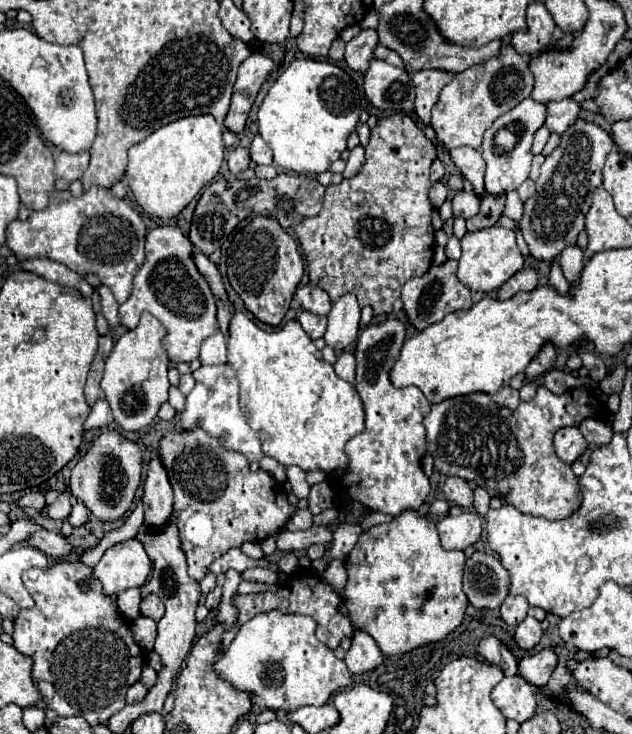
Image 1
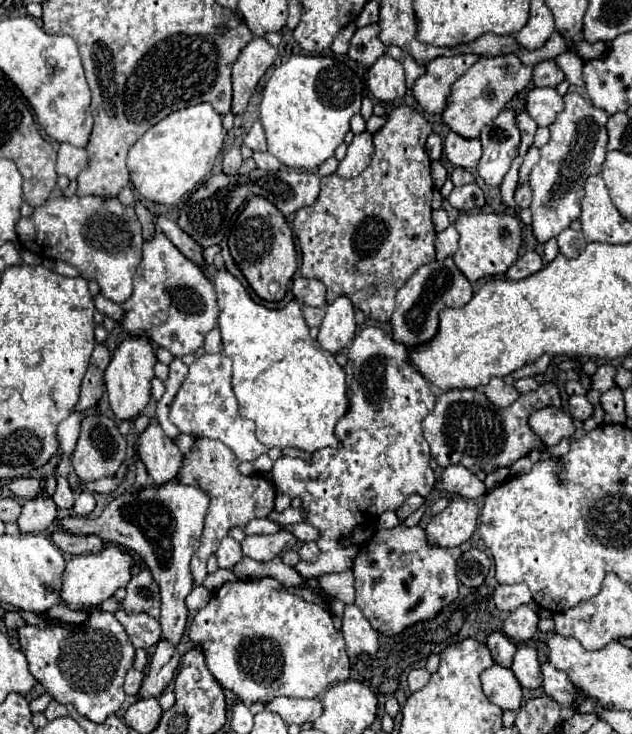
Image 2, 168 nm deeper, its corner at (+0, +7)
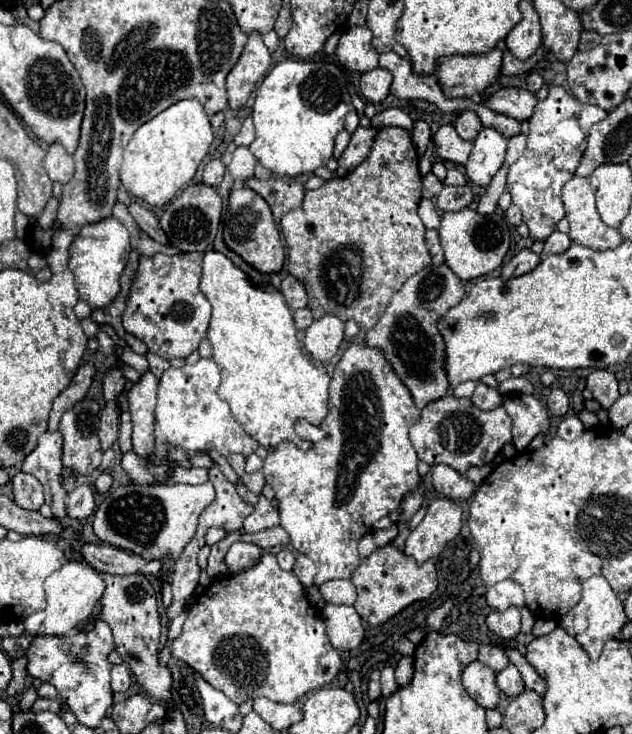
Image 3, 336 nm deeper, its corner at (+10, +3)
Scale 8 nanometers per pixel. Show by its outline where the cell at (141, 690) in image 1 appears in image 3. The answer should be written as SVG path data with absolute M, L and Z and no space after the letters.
M113 665L111 669L111 687L115 693L125 693L131 685L131 671L127 665Z

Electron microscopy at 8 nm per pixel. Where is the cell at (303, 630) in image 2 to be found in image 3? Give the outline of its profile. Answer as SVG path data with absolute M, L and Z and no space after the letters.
M269 553L261 557L257 567L211 583L191 605L183 631L171 645L171 657L191 665L209 685L223 691L235 703L257 697L267 697L275 703L295 703L305 693L329 685L341 667L341 657L329 643L325 621L307 603L301 581L291 571L279 569L277 559Z

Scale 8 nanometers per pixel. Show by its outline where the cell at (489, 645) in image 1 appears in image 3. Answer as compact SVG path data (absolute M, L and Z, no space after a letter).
M481 645L479 649L479 661L487 667L491 667L495 673L499 673L501 669L505 669L509 665L509 657L505 655L505 651L497 645Z

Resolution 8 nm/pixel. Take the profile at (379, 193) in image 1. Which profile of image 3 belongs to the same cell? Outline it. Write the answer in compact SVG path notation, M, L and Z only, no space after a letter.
M381 127L375 135L369 157L351 175L331 179L323 187L307 191L303 205L281 217L281 233L287 243L287 269L305 285L313 319L331 313L341 321L353 319L363 331L367 331L375 327L385 313L391 295L397 293L411 275L431 265L425 247L425 225L417 215L423 189L417 163L419 157L411 133L403 127Z

